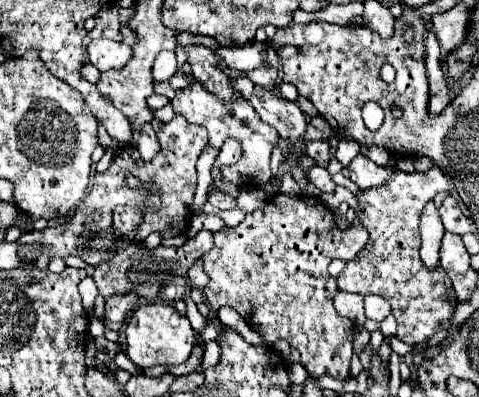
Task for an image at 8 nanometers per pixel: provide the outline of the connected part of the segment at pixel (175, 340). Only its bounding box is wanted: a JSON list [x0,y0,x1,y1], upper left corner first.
[125,303,197,367]

